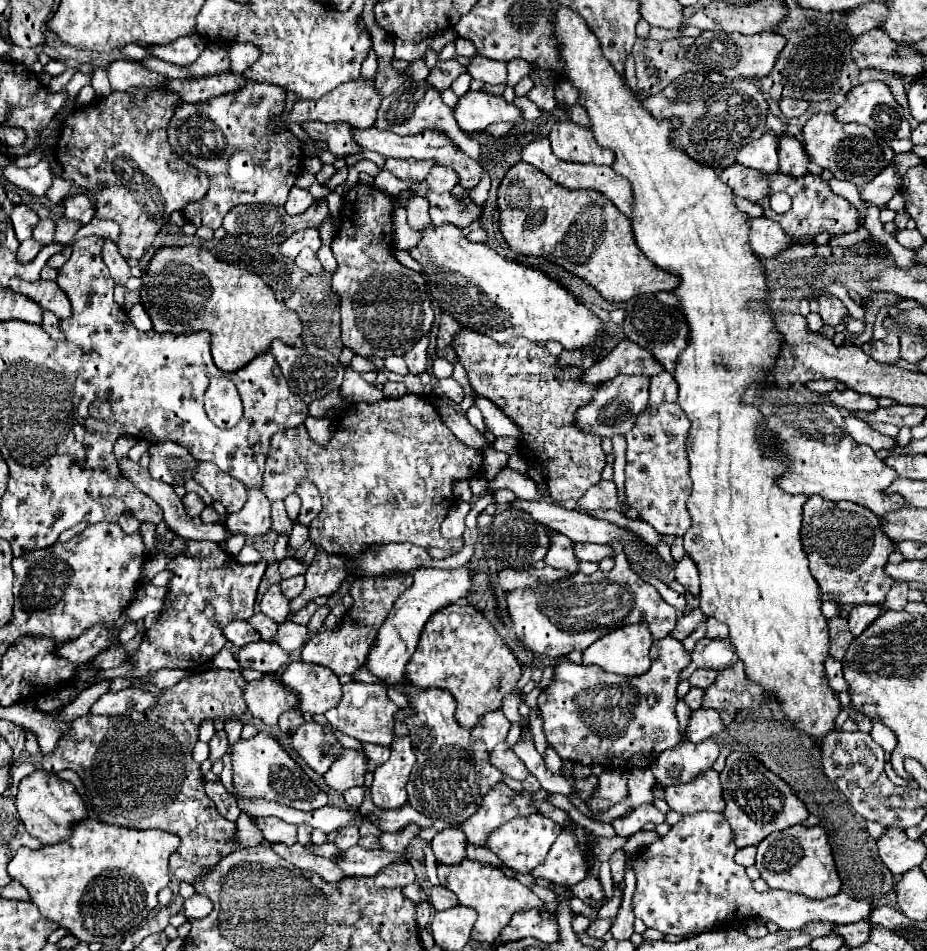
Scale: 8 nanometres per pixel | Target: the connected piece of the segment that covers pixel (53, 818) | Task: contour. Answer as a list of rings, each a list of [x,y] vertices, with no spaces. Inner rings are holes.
[[[35,770],[33,774],[25,776],[19,782],[15,804],[17,804],[17,812],[25,830],[31,836],[39,838],[43,844],[55,844],[63,840],[69,834],[69,826],[73,822],[87,818],[85,804],[82,797],[75,792],[75,786],[45,770]]]

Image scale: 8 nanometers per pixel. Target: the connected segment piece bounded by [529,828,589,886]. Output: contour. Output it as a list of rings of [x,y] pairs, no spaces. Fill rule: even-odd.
[[[565,828],[555,840],[545,862],[529,872],[533,878],[545,878],[553,884],[577,884],[589,874],[587,858],[579,854],[579,842],[571,828]]]

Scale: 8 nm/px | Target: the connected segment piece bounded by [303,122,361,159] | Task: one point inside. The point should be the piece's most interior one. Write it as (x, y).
(338, 138)

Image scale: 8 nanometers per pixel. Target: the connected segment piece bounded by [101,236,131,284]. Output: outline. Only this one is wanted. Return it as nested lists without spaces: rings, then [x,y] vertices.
[[[109,236],[103,238],[103,250],[101,252],[103,252],[103,262],[107,264],[113,280],[117,284],[125,284],[129,280],[129,276],[131,276],[131,270],[129,270],[127,260],[119,254],[117,244]]]

